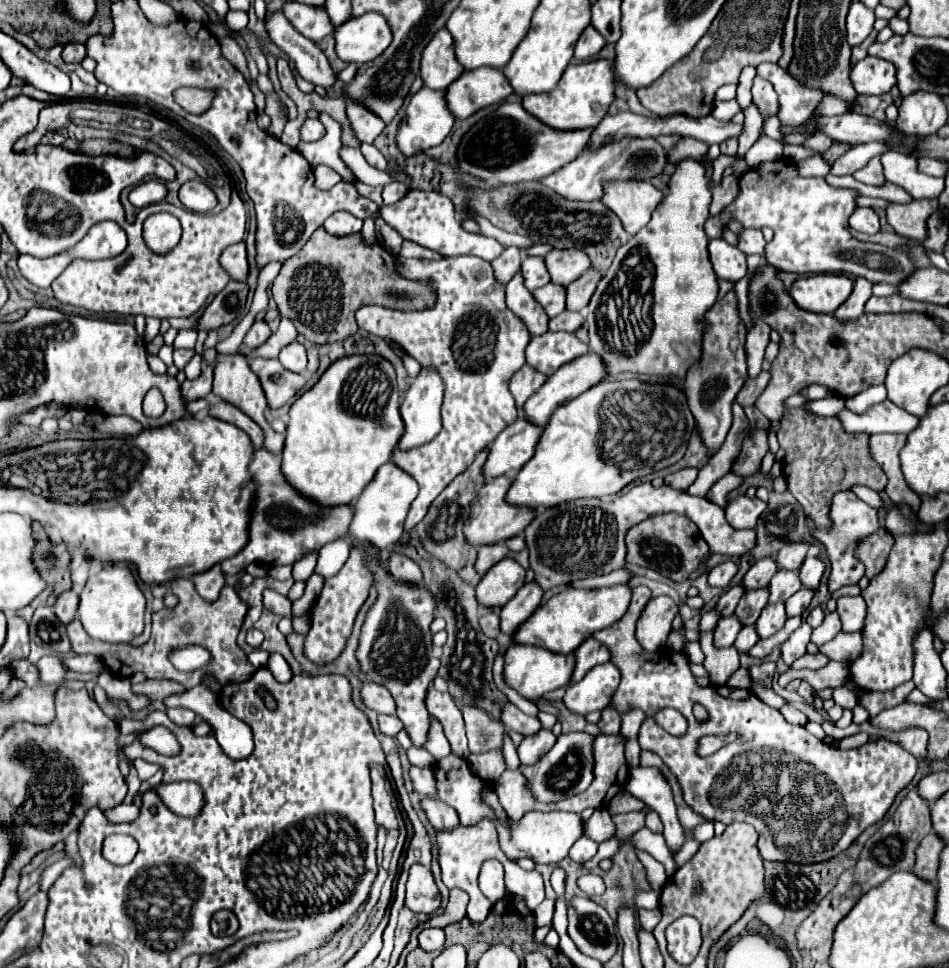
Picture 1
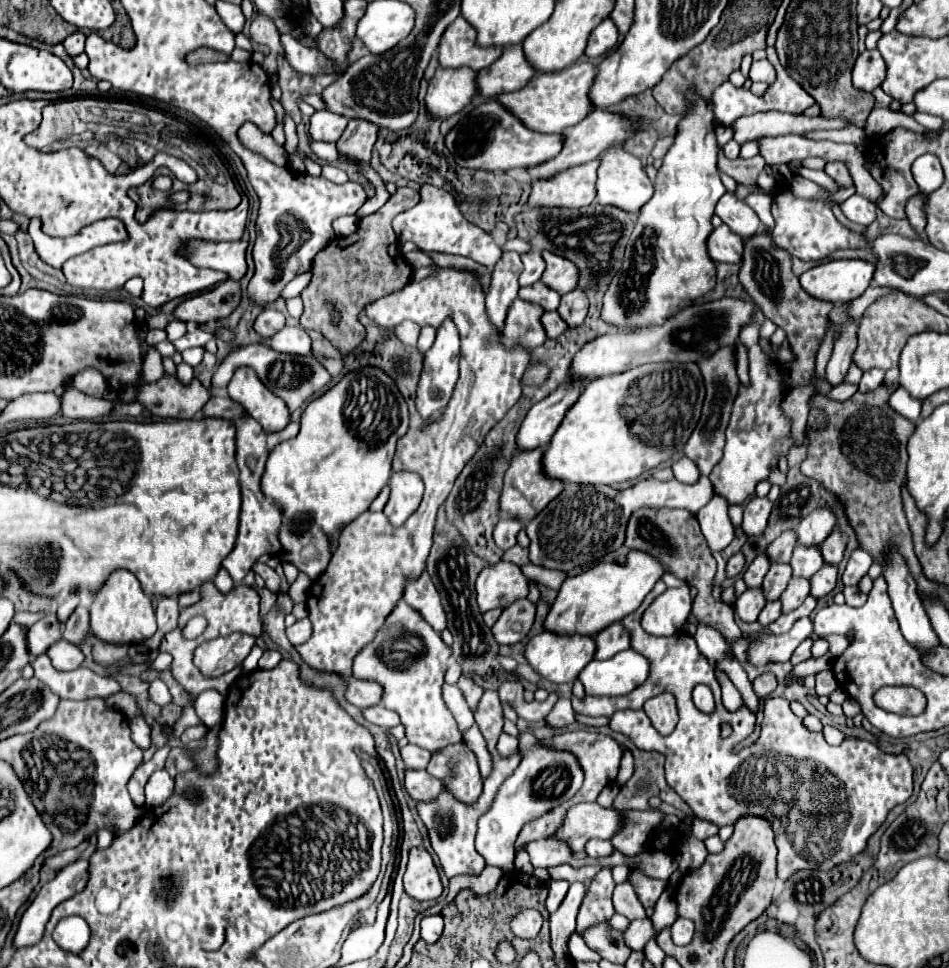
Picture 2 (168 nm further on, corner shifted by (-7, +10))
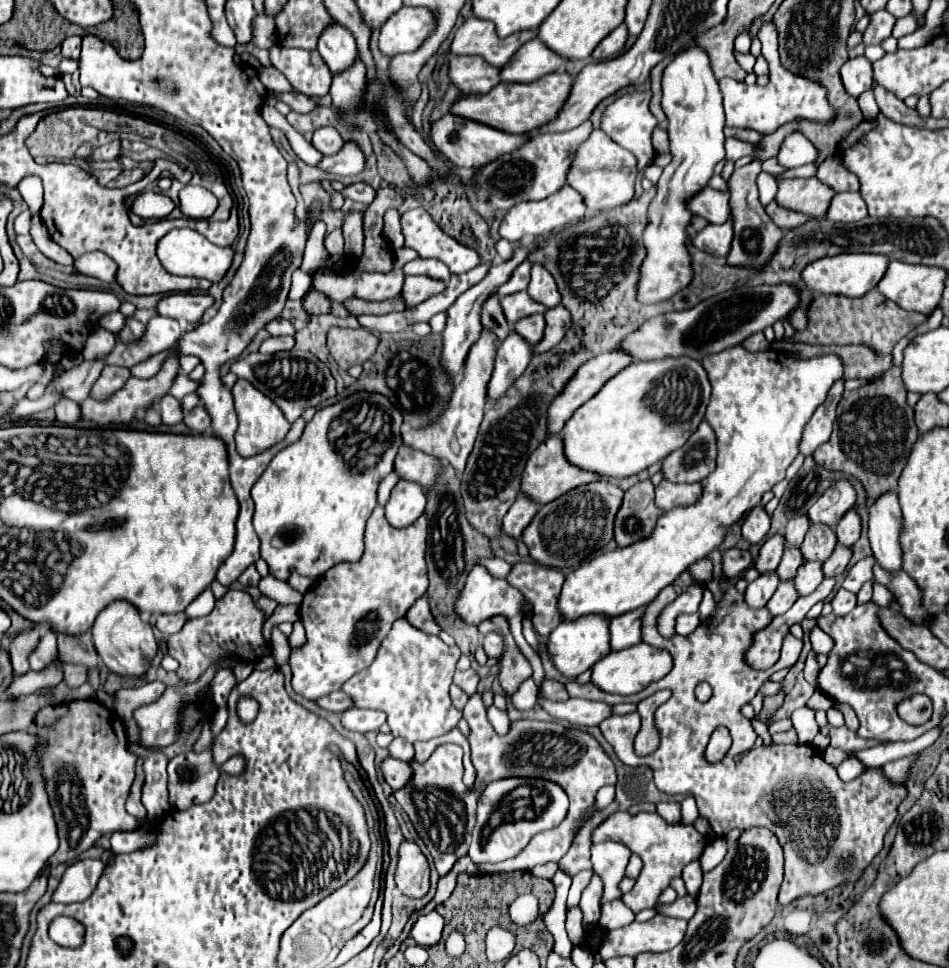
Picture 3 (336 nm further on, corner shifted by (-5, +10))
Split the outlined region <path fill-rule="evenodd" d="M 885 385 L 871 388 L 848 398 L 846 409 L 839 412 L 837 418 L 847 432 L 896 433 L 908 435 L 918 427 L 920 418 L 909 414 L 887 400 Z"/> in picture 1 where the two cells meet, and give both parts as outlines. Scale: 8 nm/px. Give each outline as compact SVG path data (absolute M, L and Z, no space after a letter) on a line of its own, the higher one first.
M874 385L871 388L860 392L860 394L848 398L846 409L856 414L863 414L863 412L866 412L871 406L874 406L883 400L887 400L887 396L888 393L885 385Z
M882 402L871 406L863 414L856 414L848 409L839 412L837 418L847 432L896 433L908 435L918 427L920 418L909 414L891 402Z

